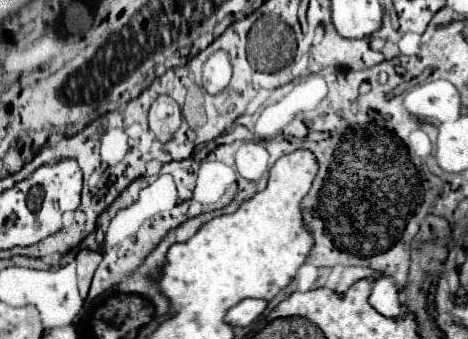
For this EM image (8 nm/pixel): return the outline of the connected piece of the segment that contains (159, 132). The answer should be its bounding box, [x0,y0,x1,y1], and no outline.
[148,96,182,142]

